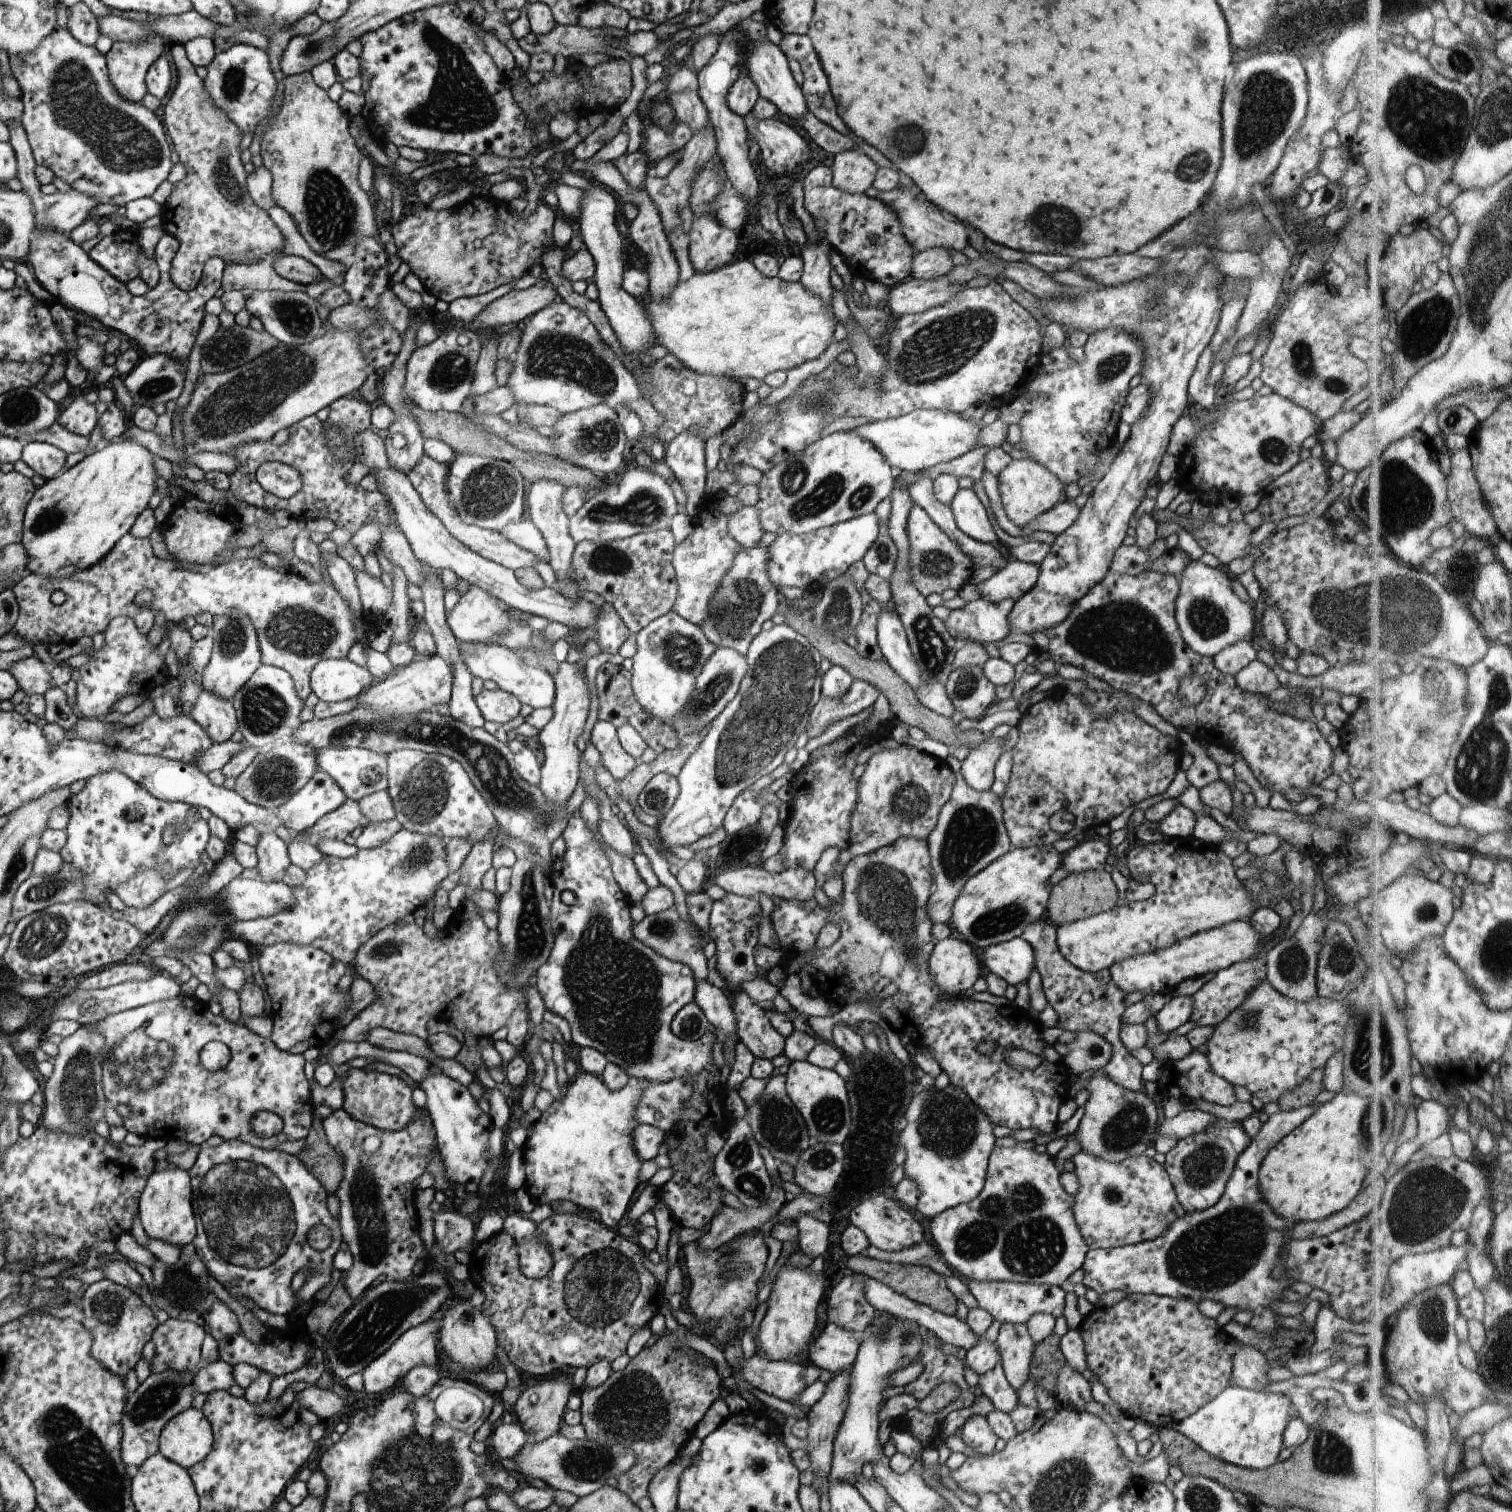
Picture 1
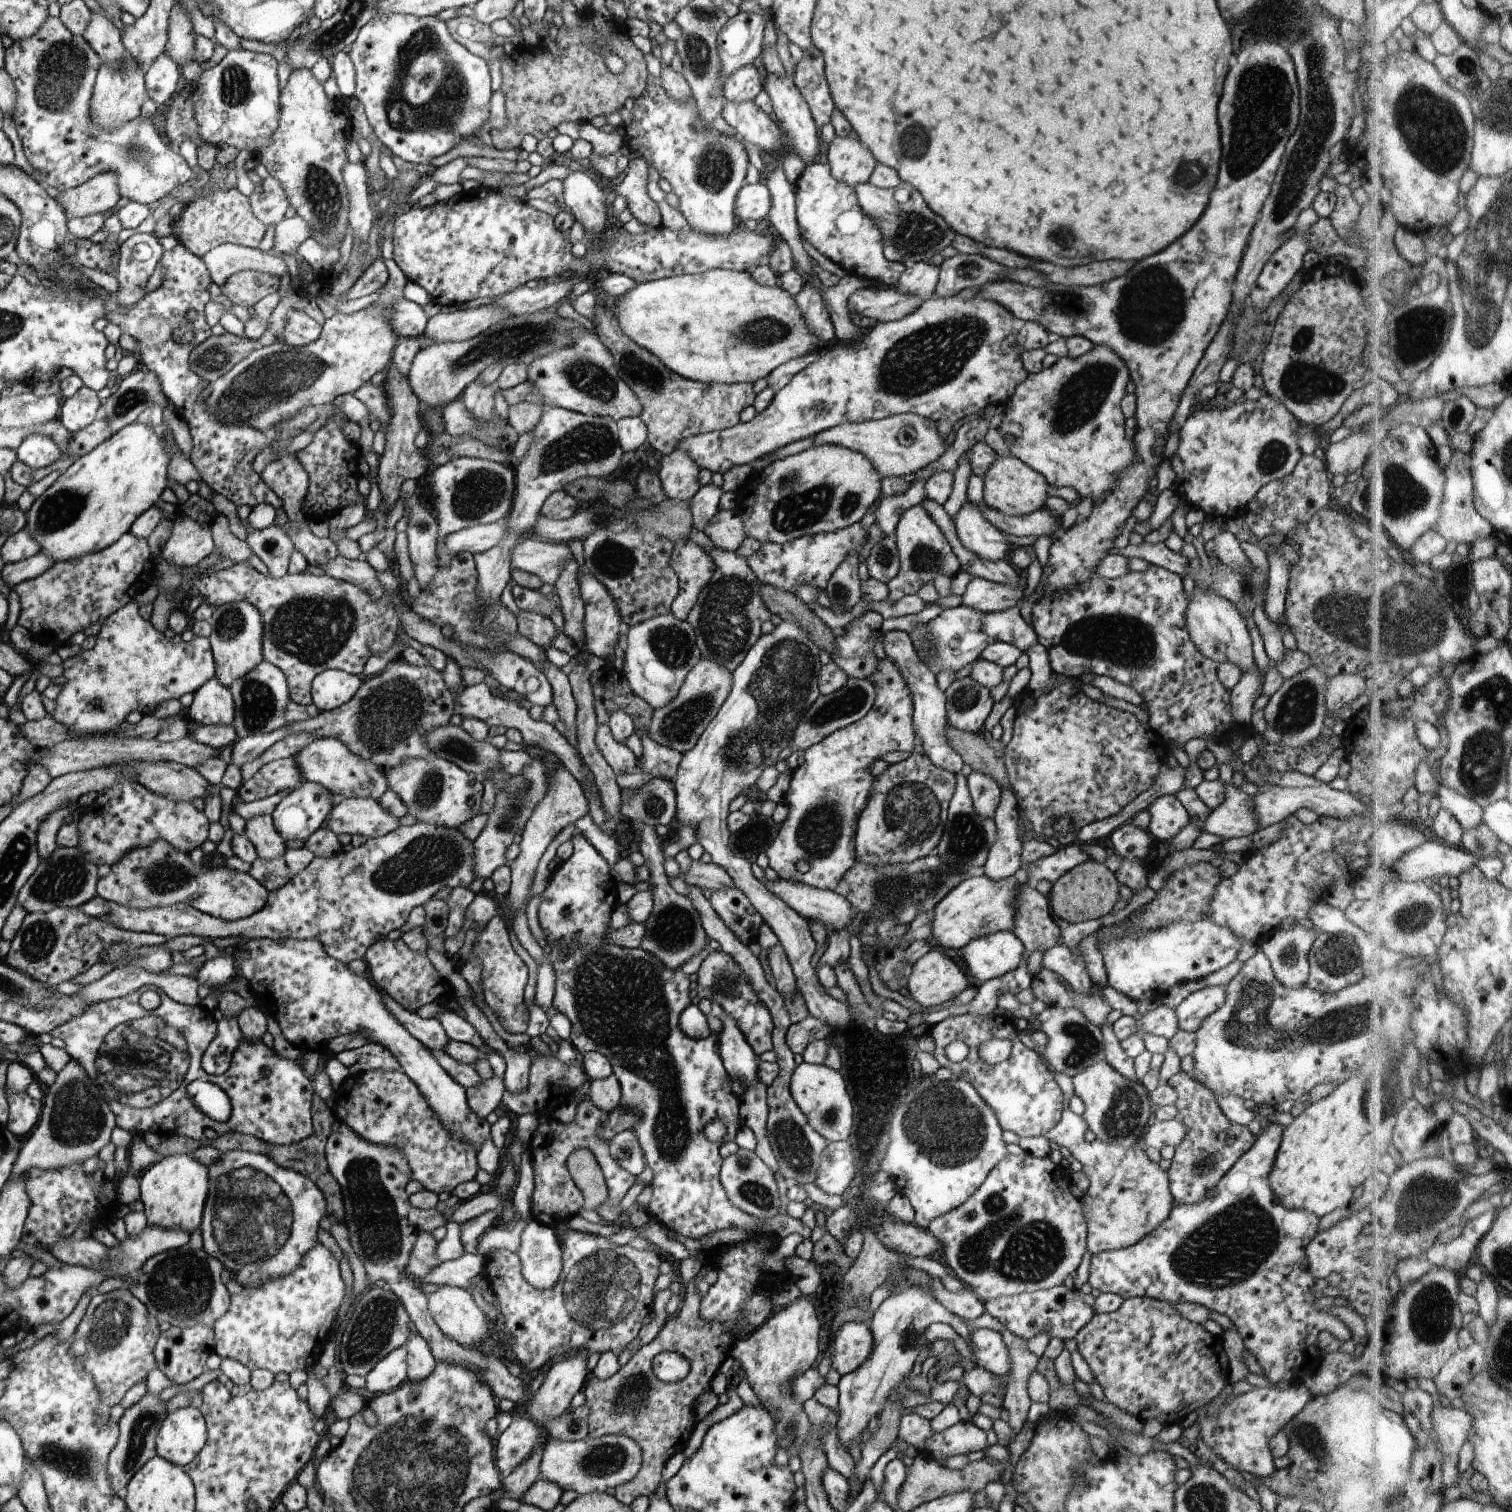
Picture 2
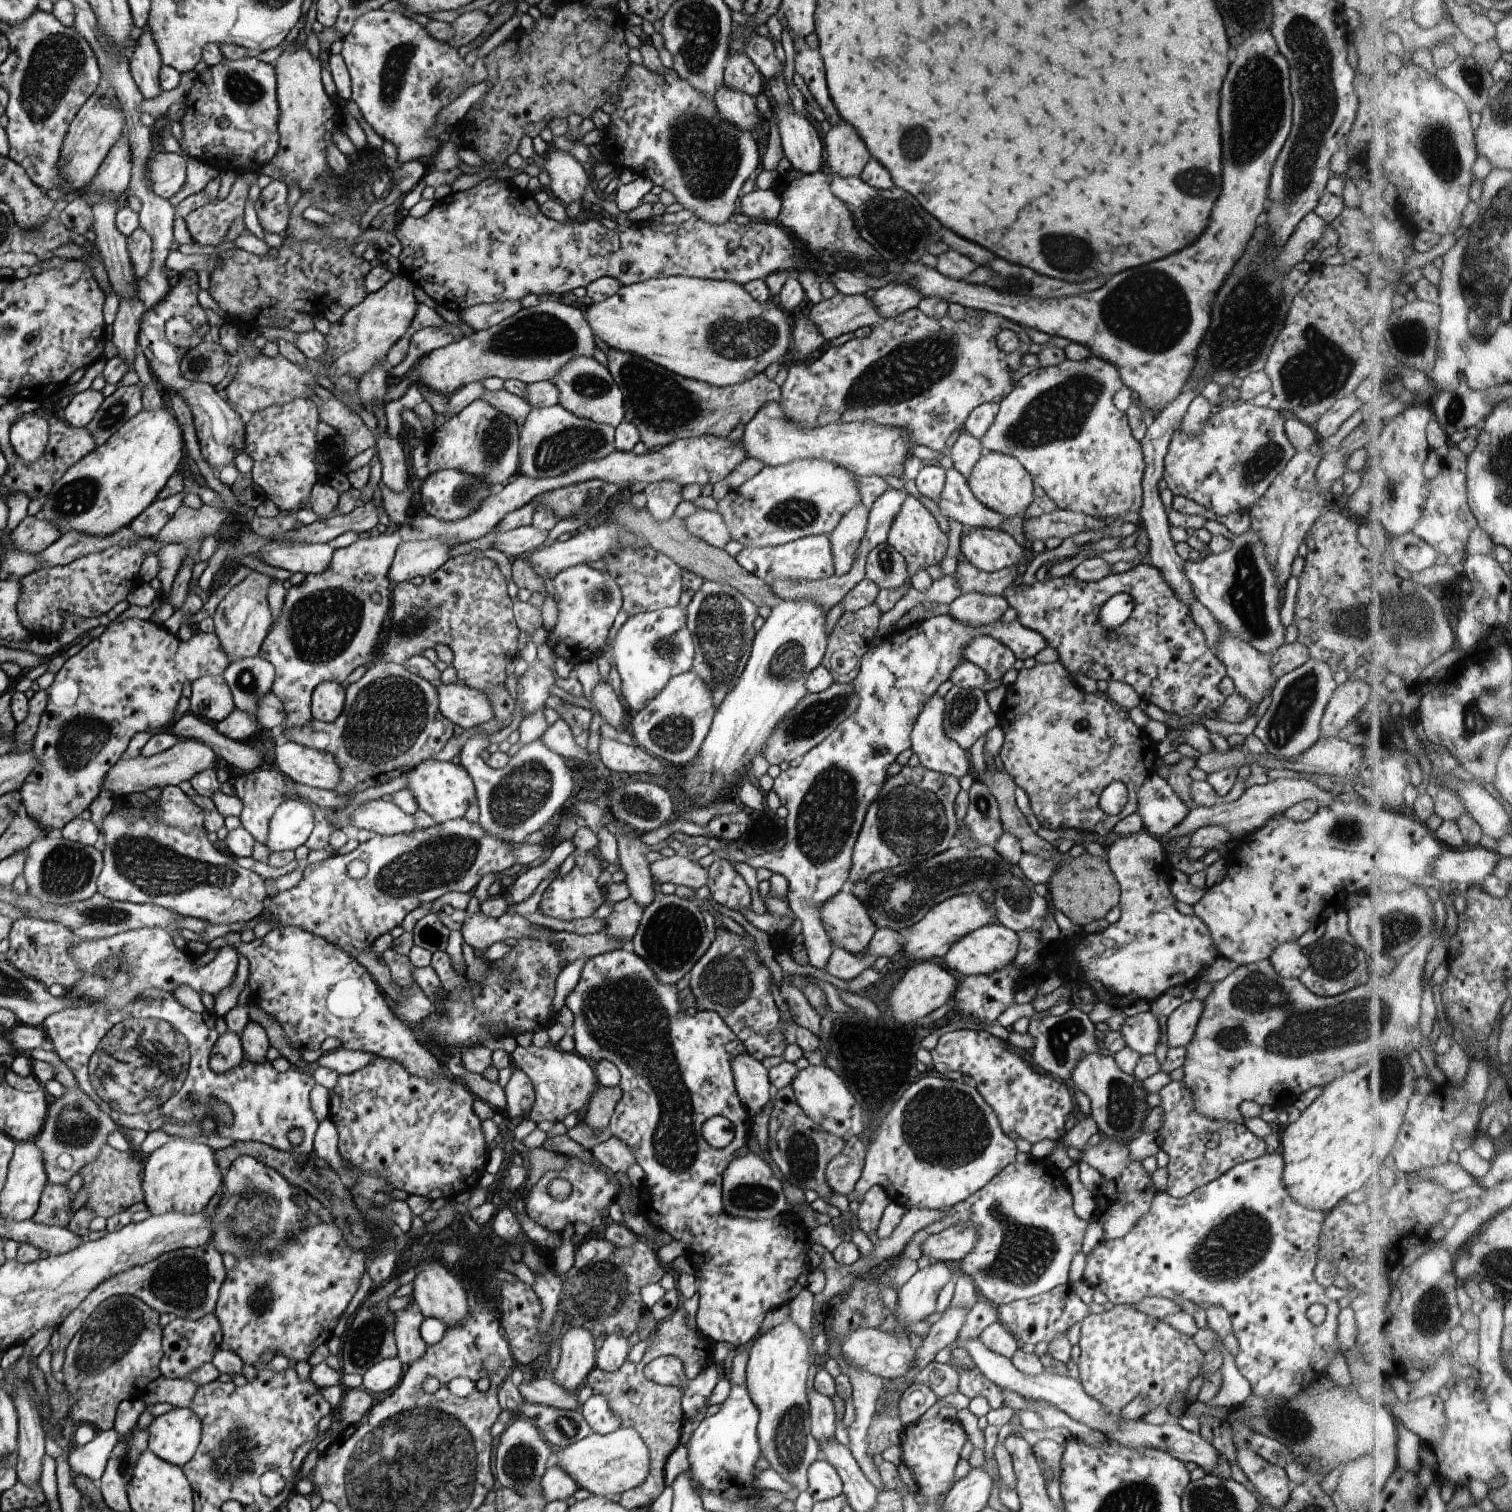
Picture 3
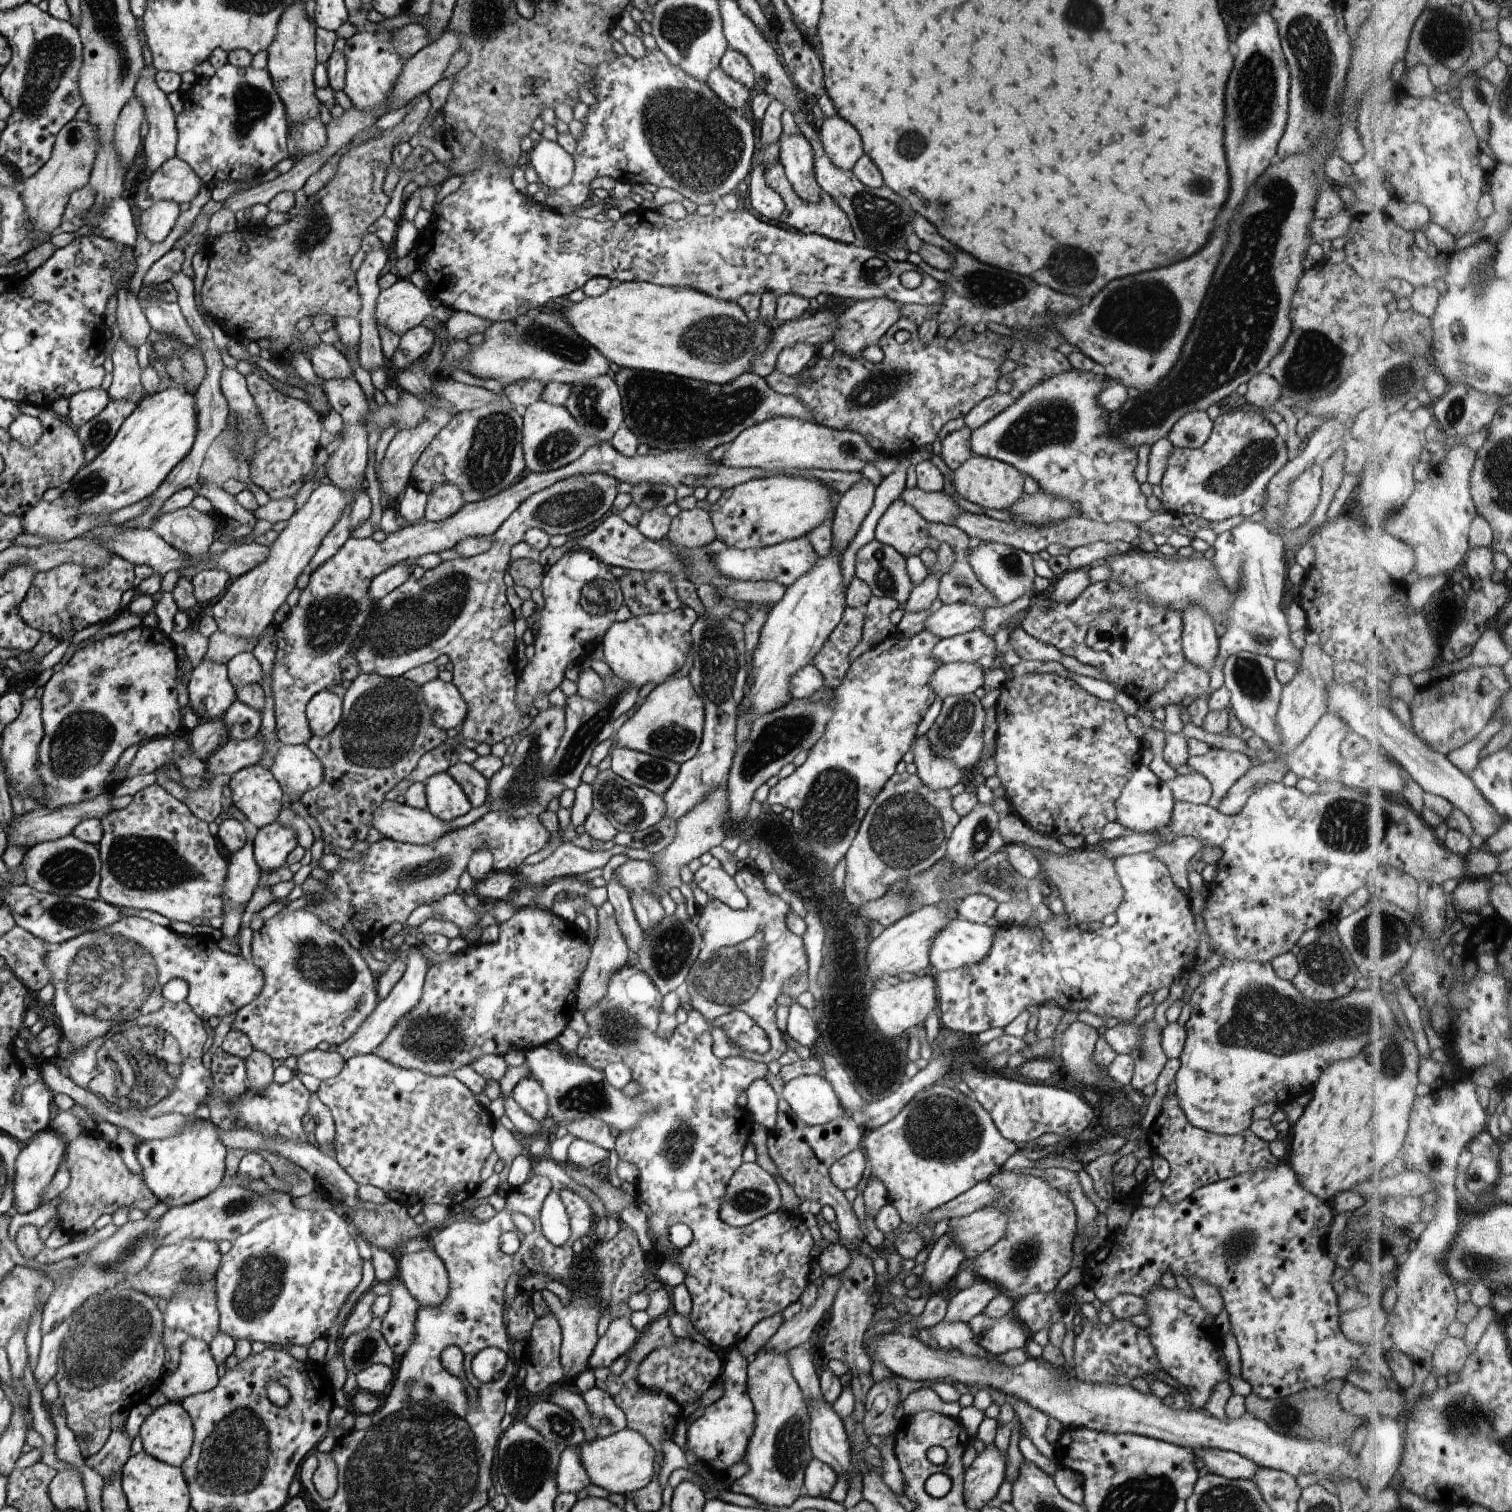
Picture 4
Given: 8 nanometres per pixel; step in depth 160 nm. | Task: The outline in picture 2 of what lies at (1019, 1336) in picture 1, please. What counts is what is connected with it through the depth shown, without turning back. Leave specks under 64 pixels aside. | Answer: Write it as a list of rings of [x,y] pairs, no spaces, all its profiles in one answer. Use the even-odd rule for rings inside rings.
[[[986,1312],[977,1319],[968,1321],[967,1325],[970,1332],[972,1329],[979,1329],[981,1326],[999,1332],[1002,1335],[1004,1344],[1007,1346],[1011,1358],[1011,1367],[1006,1374],[1006,1376],[1008,1376],[1008,1380],[1006,1382],[1006,1392],[1005,1397],[1003,1398],[1002,1408],[1007,1410],[1009,1414],[1007,1423],[1012,1427],[1012,1430],[1014,1430],[1016,1436],[1022,1428],[1022,1425],[1027,1421],[1026,1416],[1028,1414],[1030,1404],[1032,1404],[1032,1400],[1029,1397],[1029,1392],[1027,1391],[1027,1384],[1030,1375],[1036,1370],[1038,1366],[1039,1358],[1036,1356],[1036,1354],[1032,1354],[1032,1352],[1030,1352],[1027,1340],[1025,1338],[1014,1334],[1011,1330],[1008,1330],[999,1320],[996,1320],[996,1318],[990,1316],[990,1314]]]

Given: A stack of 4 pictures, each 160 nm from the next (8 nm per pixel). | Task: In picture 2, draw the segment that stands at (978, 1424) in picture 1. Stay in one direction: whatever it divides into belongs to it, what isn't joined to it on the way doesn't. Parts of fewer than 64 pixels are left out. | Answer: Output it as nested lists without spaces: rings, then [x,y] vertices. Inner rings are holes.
[[[961,1420],[942,1433],[934,1432],[925,1442],[922,1454],[943,1465],[948,1457],[985,1451],[986,1448],[986,1431],[974,1425],[972,1420]]]

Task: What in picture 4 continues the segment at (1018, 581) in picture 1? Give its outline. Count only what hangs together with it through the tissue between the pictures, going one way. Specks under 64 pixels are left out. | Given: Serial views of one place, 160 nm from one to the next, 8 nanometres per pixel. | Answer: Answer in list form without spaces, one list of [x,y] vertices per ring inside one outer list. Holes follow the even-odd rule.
[[[972,604],[943,605],[924,618],[924,630],[946,639],[980,629],[984,623],[984,609]]]

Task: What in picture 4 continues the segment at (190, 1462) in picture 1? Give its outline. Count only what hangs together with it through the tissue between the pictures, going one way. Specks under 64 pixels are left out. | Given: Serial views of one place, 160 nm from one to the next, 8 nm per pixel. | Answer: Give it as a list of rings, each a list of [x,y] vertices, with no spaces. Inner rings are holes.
[[[182,1403],[157,1408],[141,1426],[143,1450],[154,1458],[181,1467],[194,1448],[194,1420]]]

